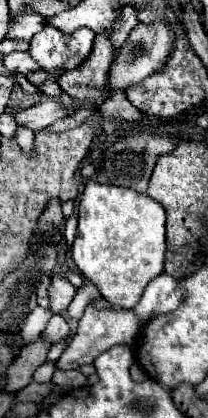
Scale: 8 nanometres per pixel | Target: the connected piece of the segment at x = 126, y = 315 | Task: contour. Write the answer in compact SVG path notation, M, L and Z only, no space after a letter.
M93 301L87 305L85 315L79 319L79 327L67 349L57 361L59 369L77 369L83 363L93 363L93 359L103 353L109 347L115 345L133 345L139 337L141 331L141 319L135 315L133 309L115 309L115 307L105 307L97 309Z

